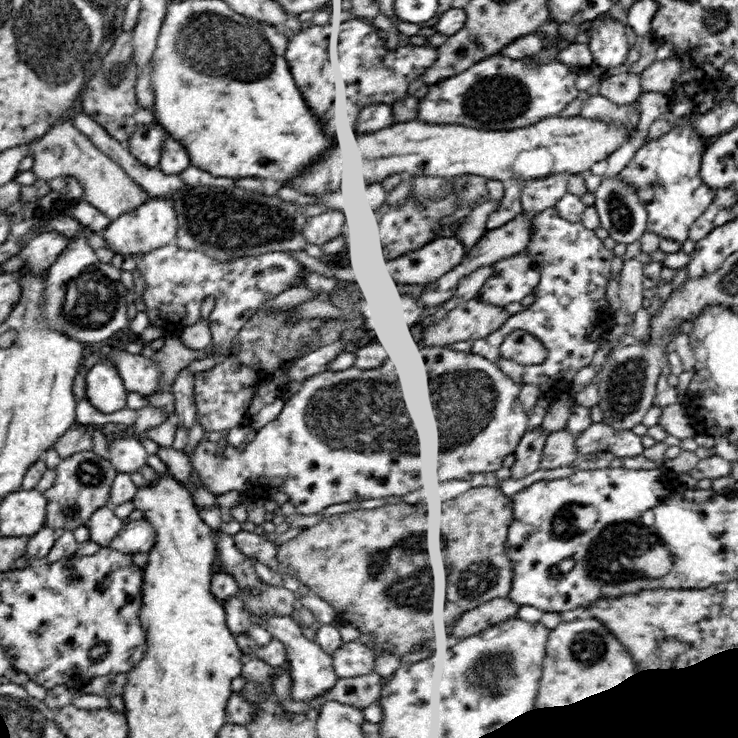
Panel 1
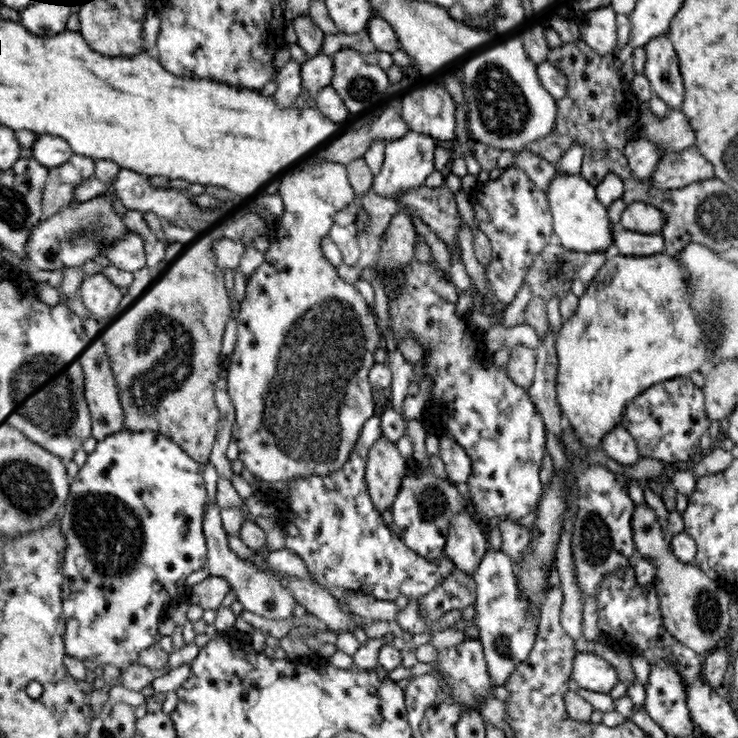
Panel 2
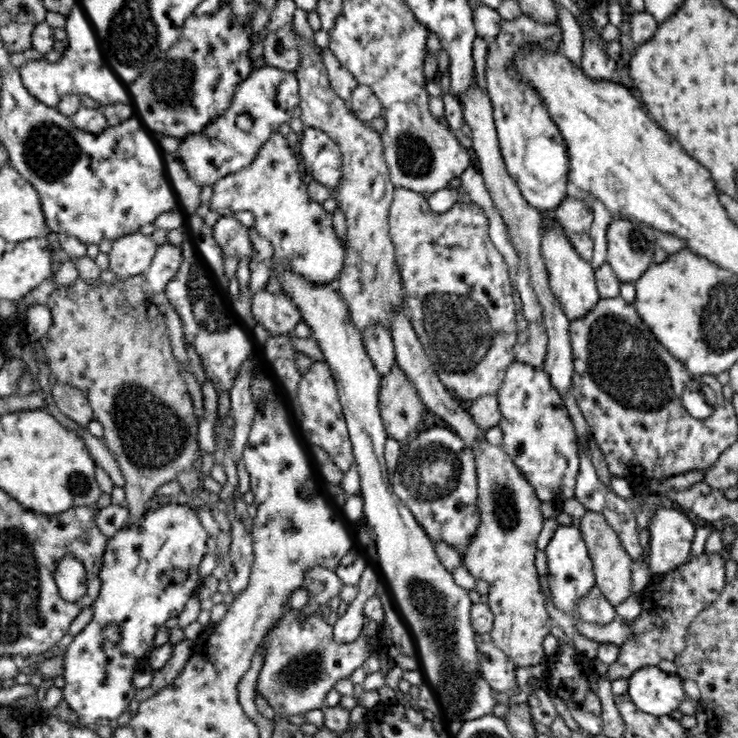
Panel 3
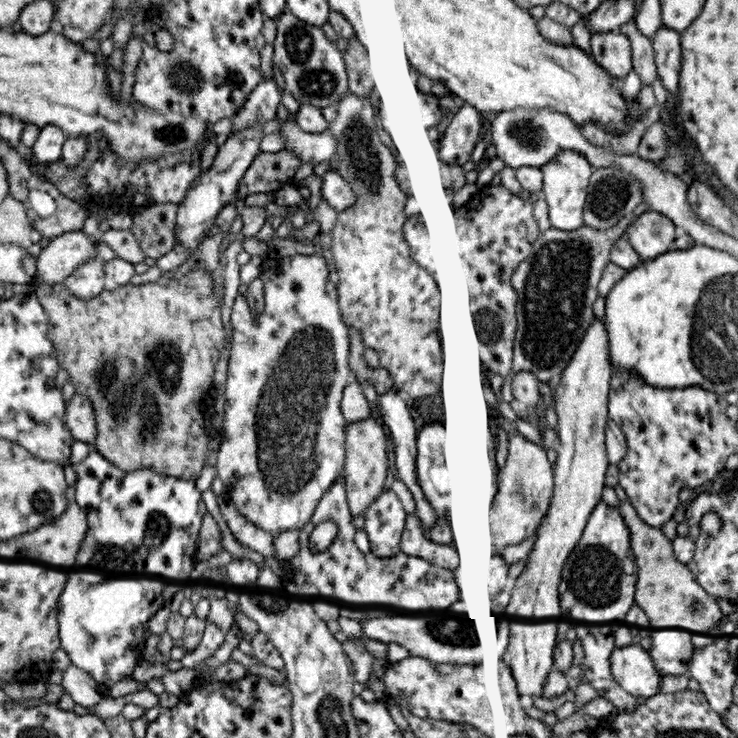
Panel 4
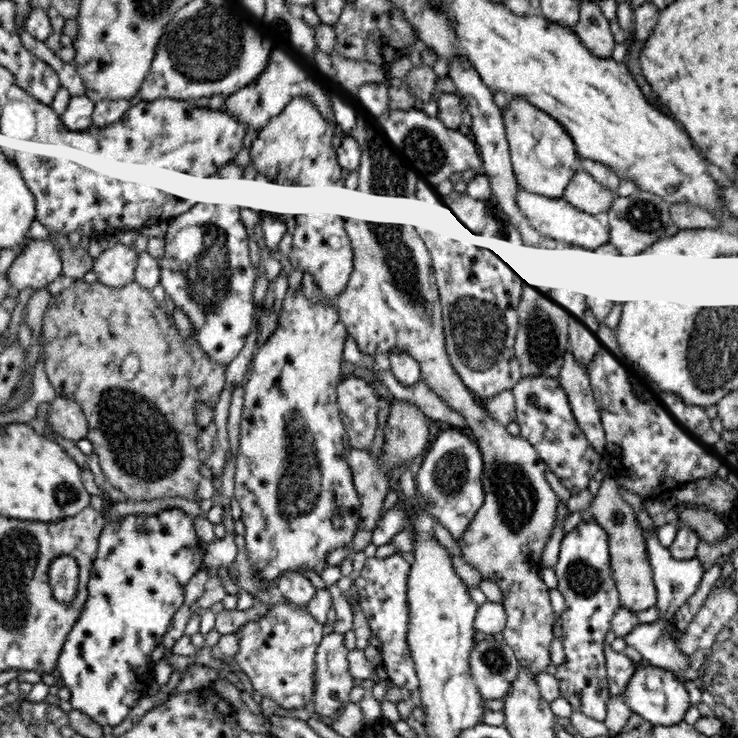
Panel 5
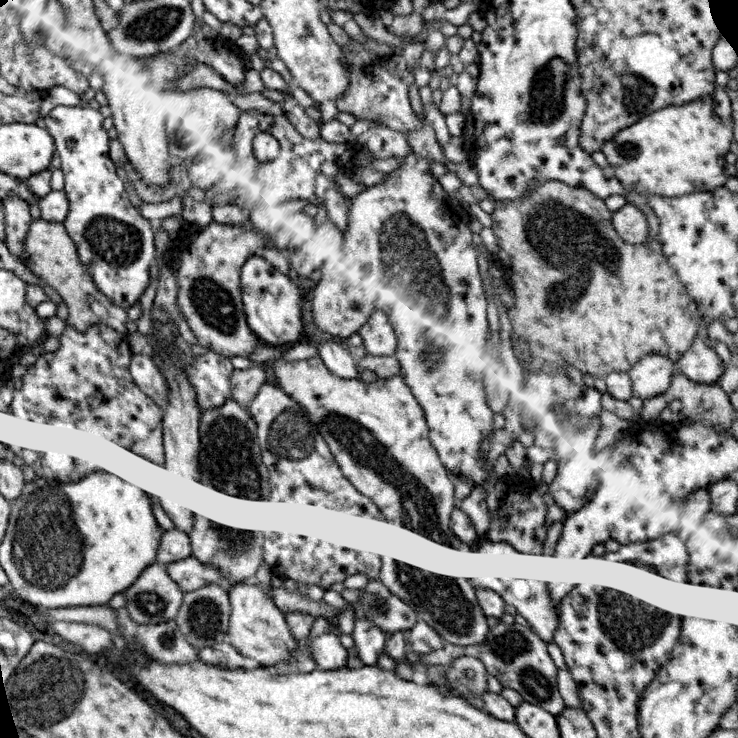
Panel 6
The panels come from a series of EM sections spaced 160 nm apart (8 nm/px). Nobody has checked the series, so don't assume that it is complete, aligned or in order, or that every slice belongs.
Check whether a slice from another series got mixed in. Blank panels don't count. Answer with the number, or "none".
none

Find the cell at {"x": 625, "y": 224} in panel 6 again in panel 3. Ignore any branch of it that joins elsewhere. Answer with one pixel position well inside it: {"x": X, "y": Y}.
{"x": 70, "y": 401}

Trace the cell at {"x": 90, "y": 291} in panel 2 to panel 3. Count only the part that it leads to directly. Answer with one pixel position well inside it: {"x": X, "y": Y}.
{"x": 130, "y": 255}

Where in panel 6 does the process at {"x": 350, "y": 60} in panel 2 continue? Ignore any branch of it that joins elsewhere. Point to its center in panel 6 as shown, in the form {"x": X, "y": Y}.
{"x": 519, "y": 657}

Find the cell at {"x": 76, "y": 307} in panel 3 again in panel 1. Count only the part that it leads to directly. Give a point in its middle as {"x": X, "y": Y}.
{"x": 397, "y": 573}

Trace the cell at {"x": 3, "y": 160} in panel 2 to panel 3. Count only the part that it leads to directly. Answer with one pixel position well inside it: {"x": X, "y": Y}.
{"x": 16, "y": 209}

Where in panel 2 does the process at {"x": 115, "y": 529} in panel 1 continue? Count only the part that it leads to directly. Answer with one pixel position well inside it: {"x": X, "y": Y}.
{"x": 315, "y": 74}

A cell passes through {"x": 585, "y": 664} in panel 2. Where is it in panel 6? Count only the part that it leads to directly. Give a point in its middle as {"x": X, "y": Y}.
{"x": 21, "y": 150}

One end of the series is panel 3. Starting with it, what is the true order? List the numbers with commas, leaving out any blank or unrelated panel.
3, 5, 6, 4, 1, 2

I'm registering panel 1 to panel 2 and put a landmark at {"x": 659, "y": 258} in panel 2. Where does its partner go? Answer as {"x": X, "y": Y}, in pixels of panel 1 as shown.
{"x": 175, "y": 120}

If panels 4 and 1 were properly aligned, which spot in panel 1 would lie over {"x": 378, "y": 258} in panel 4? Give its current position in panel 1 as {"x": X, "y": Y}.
{"x": 234, "y": 384}

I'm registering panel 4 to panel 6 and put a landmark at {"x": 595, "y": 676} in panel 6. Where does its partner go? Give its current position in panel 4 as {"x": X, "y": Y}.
{"x": 230, "y": 31}

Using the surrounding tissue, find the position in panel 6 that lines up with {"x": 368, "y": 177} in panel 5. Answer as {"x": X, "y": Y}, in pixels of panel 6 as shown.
{"x": 443, "y": 512}

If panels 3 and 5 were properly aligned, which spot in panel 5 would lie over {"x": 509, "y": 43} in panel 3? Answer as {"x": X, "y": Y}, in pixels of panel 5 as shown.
{"x": 510, "y": 29}

